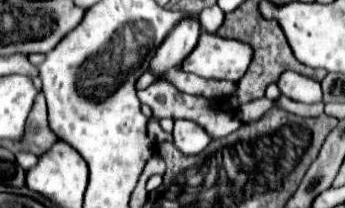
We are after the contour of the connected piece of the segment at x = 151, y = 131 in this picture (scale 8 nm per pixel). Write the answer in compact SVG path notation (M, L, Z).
M158 117L150 119L150 123L148 123L148 135L150 135L150 139L152 139L154 143L164 143L164 141L174 143L174 141L172 141L172 135L166 133L166 131L162 131L160 119L158 119Z

